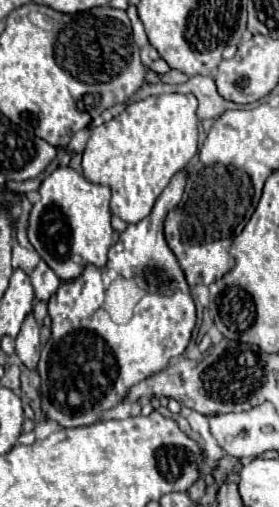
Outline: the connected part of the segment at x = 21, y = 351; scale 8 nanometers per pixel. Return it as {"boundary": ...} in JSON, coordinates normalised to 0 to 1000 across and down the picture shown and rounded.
{"boundary":[[[108,615],[79,639],[72,659],[57,663],[57,702],[100,722],[129,726],[136,702],[143,702],[143,643],[122,631],[122,619]]]}

